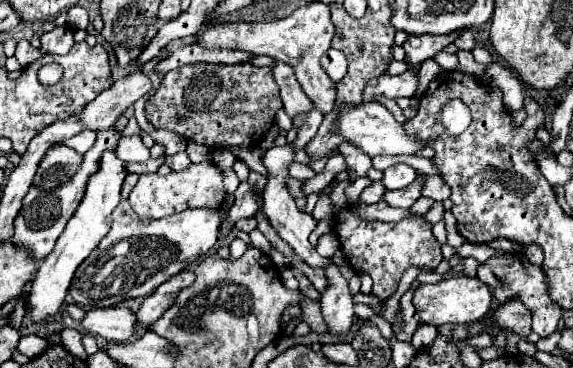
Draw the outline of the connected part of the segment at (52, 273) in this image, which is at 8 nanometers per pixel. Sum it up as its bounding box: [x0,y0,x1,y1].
[27,151,127,321]

